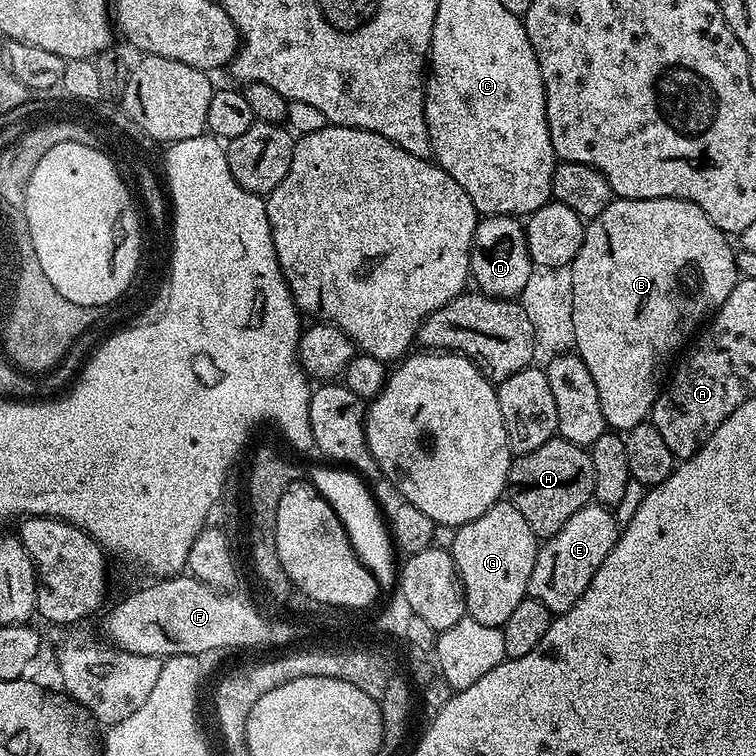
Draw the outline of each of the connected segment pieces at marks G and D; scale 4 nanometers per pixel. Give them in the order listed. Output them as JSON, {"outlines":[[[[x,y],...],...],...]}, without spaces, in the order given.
{"outlines":[[[[510,502],[494,503],[486,514],[459,525],[451,553],[464,586],[467,615],[483,626],[503,629],[514,606],[528,596],[537,547],[538,537],[530,530],[530,522]]],[[[484,216],[476,225],[472,239],[471,279],[485,296],[516,298],[521,295],[534,265],[528,253],[525,225],[515,216]]]]}

